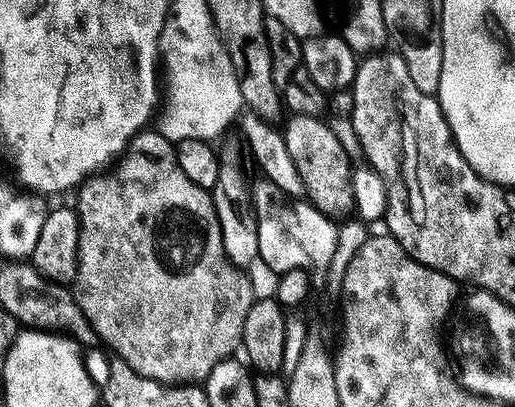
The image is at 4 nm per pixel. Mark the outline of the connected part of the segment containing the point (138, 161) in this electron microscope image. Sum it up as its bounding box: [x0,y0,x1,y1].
[73,130,257,386]

